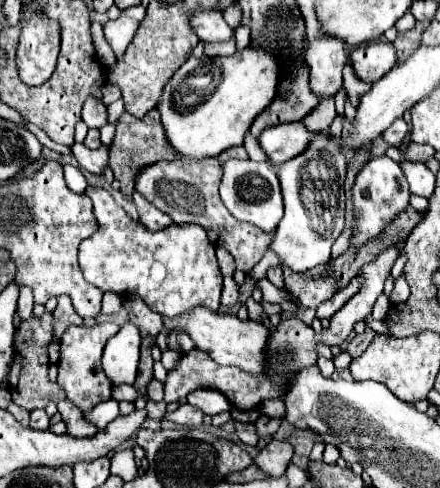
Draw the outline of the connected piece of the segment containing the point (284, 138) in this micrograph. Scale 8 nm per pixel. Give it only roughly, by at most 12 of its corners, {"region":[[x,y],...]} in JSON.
{"region":[[301,123],[263,129],[259,145],[277,167],[307,147]]}

